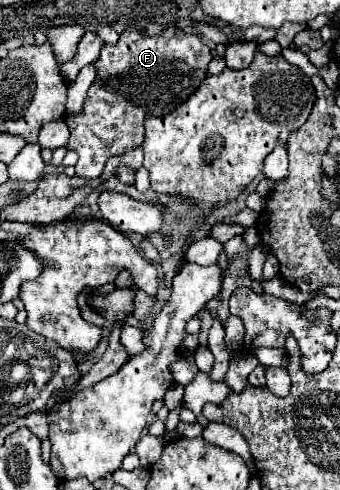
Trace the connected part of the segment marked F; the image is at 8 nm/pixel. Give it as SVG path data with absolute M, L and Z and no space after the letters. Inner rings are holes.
M169 27L169 33L145 37L137 29L127 29L121 33L115 45L105 45L101 49L99 59L93 63L97 69L97 77L89 87L87 99L83 103L83 111L79 115L67 115L65 123L69 125L71 137L67 149L79 155L75 165L77 175L83 179L97 179L109 157L121 155L125 149L139 147L143 143L143 121L145 117L163 117L187 101L201 81L207 77L207 65L213 59L209 47L201 37L185 33L181 27Z

